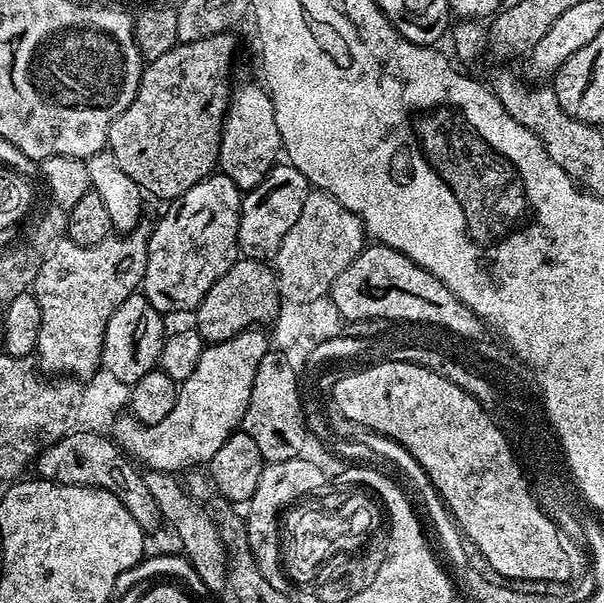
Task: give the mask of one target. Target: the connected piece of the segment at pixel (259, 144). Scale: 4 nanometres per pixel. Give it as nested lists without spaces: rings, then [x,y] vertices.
[[[253,84],[243,85],[238,92],[236,89],[225,114],[225,123],[221,125],[221,145],[217,155],[220,171],[231,178],[231,182],[235,182],[238,190],[248,190],[259,186],[259,182],[267,178],[282,152],[279,126],[275,126],[273,99],[268,91],[261,86],[256,88]]]

